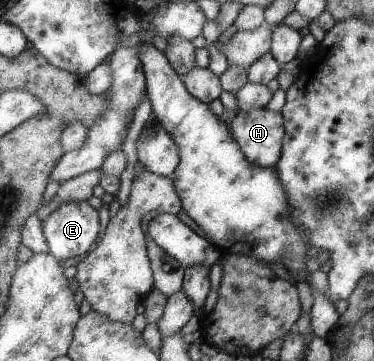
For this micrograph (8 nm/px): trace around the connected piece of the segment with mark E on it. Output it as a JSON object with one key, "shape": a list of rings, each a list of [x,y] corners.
{"shape":[[[86,201],[66,202],[57,210],[49,213],[41,225],[42,233],[48,248],[48,252],[57,262],[73,259],[87,252],[95,243],[99,235],[98,211],[92,209]]]}

